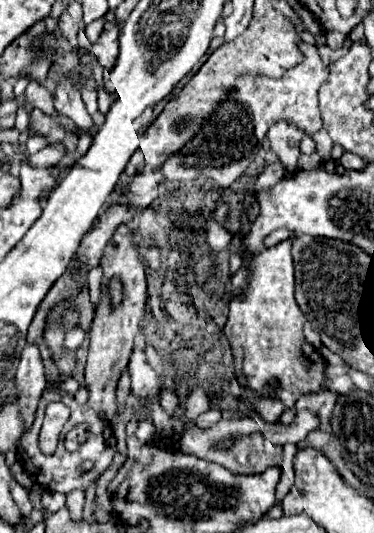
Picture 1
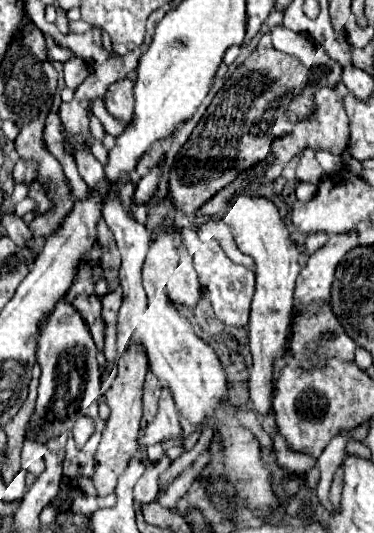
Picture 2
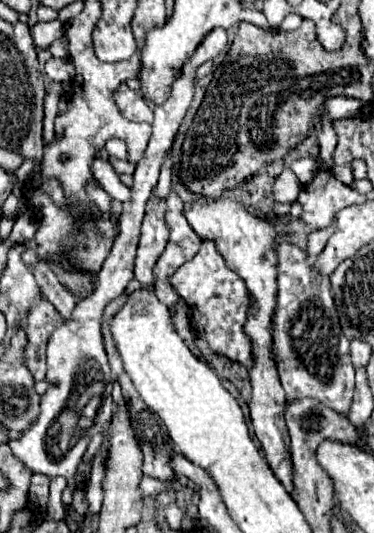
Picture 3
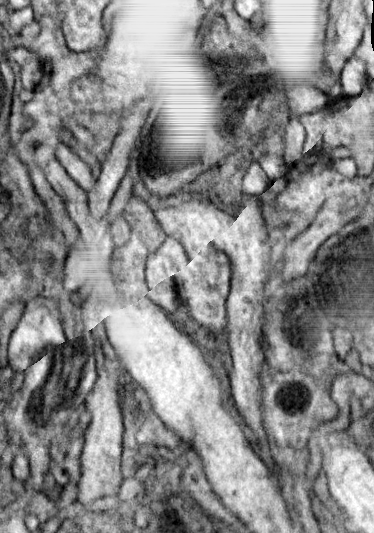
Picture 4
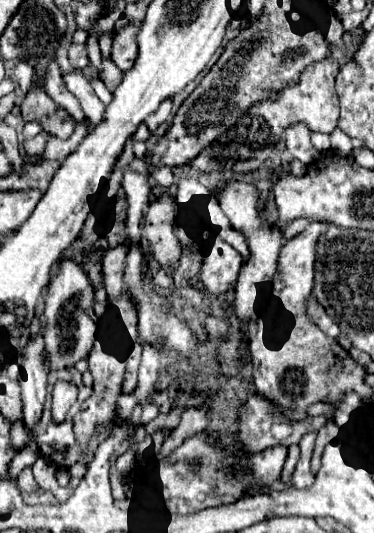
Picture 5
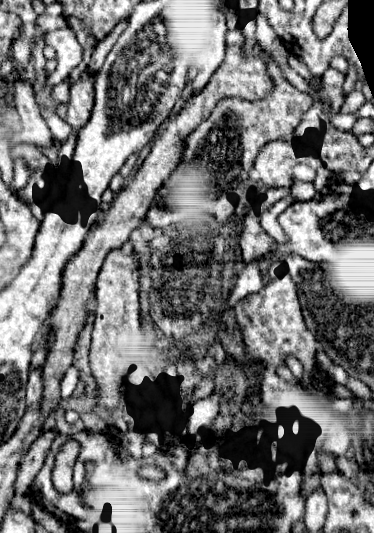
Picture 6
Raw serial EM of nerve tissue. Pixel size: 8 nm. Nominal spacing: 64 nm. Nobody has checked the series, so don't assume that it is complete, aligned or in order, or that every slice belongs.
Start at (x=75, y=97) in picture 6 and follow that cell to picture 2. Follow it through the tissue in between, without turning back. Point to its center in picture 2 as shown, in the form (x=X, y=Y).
(x=119, y=101)

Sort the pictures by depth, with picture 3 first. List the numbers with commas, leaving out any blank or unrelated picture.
3, 4, 2, 5, 1, 6

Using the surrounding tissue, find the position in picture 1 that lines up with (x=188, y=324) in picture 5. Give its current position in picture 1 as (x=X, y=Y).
(x=182, y=348)

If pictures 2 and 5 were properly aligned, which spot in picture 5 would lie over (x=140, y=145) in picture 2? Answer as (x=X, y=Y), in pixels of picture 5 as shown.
(x=148, y=92)

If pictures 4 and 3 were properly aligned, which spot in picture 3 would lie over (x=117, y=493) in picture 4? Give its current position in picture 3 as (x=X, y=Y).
(x=137, y=521)

